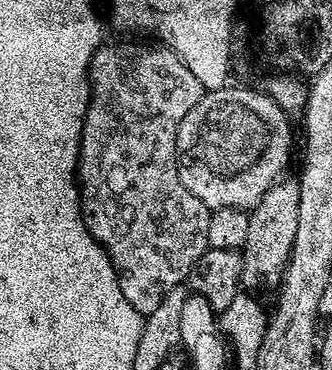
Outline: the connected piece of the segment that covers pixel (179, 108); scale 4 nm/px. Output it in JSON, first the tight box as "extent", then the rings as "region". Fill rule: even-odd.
{"extent":[75,42,211,316],"region":[[[117,42],[114,46],[102,44],[91,56],[89,61],[91,97],[81,129],[81,147],[77,156],[77,172],[75,175],[81,199],[83,224],[87,228],[87,232],[91,232],[95,241],[105,249],[111,264],[117,269],[117,279],[127,304],[131,304],[131,308],[135,308],[135,312],[139,312],[143,316],[148,316],[160,308],[167,292],[182,285],[188,279],[189,270],[195,264],[195,260],[199,260],[199,256],[203,256],[203,252],[209,249],[207,224],[211,213],[209,207],[203,204],[203,200],[199,200],[199,196],[187,192],[183,180],[179,180],[179,172],[177,171],[177,129],[183,120],[183,116],[187,116],[187,112],[191,108],[195,108],[195,104],[199,104],[203,88],[199,84],[199,80],[195,80],[195,75],[189,71],[187,64],[183,64],[183,60],[179,60],[179,56],[175,56],[175,52],[171,52],[160,44],[149,45],[153,46],[144,46],[141,42]]]}

